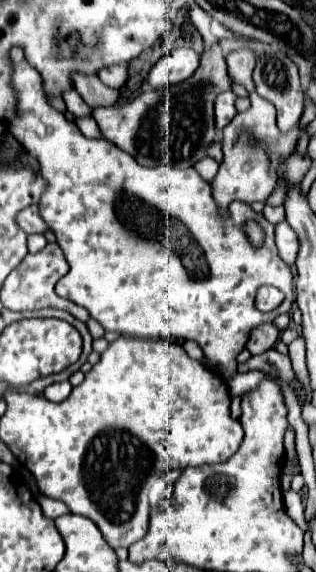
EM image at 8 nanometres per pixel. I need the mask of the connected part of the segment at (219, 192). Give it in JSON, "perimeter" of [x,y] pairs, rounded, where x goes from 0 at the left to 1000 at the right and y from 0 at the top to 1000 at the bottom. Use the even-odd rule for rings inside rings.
{"perimeter":[[[797,161],[785,171],[797,185],[778,196],[747,199],[747,206],[709,224],[709,280],[696,287],[684,311],[671,315],[671,346],[690,357],[696,378],[709,381],[722,357],[741,350],[785,357],[835,353],[873,325],[873,287],[886,283],[886,276],[918,273],[937,262],[937,227],[892,234],[873,220],[861,182],[823,171],[810,161]]]}

